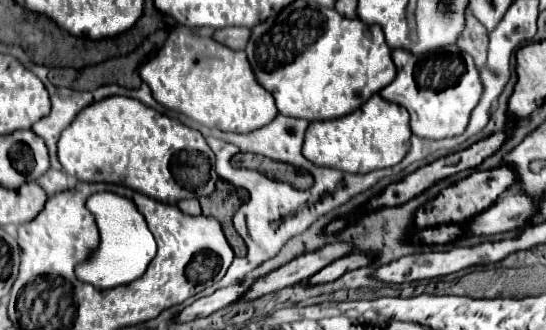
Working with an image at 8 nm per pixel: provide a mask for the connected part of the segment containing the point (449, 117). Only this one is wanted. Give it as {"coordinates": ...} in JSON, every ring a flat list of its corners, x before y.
{"coordinates":[[449,45,425,55,411,55,403,49,393,49,393,63,397,65,397,77,385,89,381,89,381,97,403,105,409,111,411,131,425,139,461,135,483,91,479,71,473,65,471,55,461,51,457,45]]}

